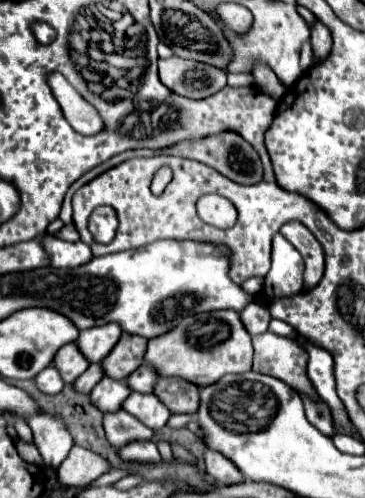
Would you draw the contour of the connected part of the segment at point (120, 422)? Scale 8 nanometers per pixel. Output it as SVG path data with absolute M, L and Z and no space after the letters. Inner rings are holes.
M124 409L116 413L104 413L104 429L106 429L108 441L114 447L124 447L126 443L136 441L136 439L148 441L154 437L152 429L148 429L146 425L140 425L140 421L136 421Z

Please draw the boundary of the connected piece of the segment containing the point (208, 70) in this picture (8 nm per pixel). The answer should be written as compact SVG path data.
M176 55L170 59L160 59L158 73L160 73L160 81L170 91L190 99L206 99L226 85L224 71Z

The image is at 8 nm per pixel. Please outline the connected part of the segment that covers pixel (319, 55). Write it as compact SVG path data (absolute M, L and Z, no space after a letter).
M316 21L312 27L310 27L310 37L312 37L312 47L314 47L314 55L316 55L316 63L324 61L324 57L329 55L330 49L332 49L332 37L330 37L330 29Z

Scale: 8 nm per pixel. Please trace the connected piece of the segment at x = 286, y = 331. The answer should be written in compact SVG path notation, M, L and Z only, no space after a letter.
M272 319L272 321L270 321L270 329L268 329L268 331L276 333L276 335L282 335L282 337L292 337L292 339L298 337L298 333L296 333L288 323L282 323L282 321L278 321L278 319Z

